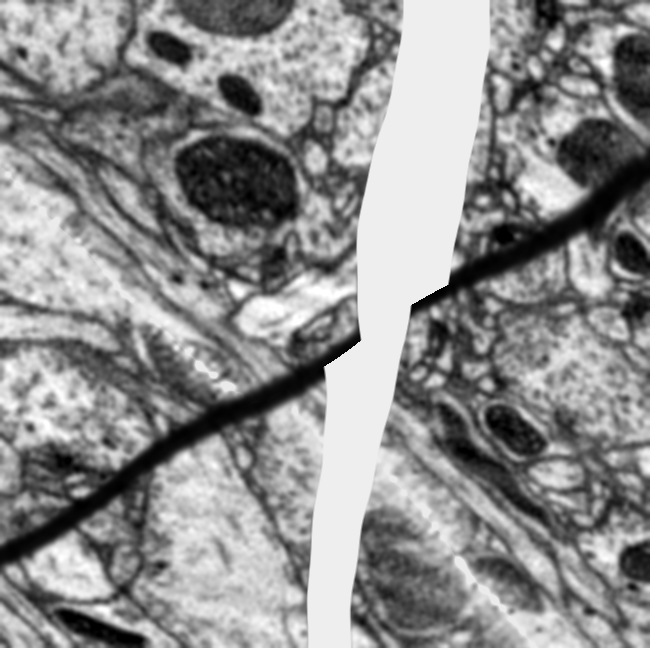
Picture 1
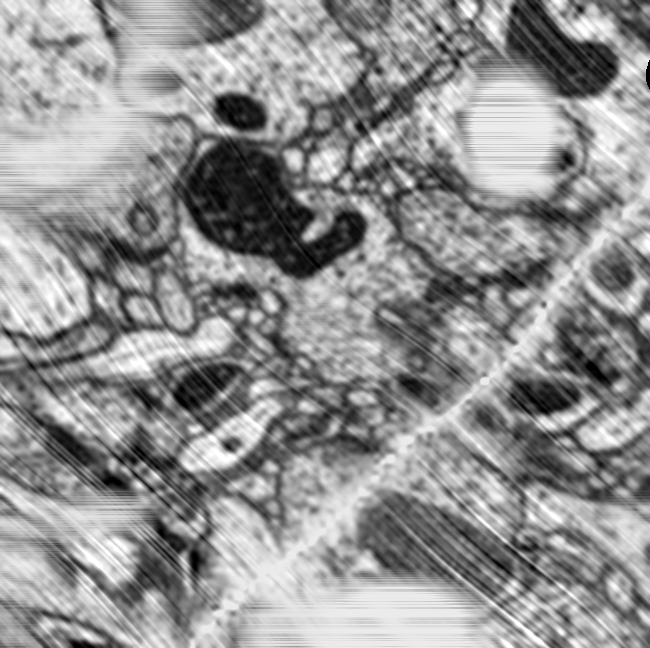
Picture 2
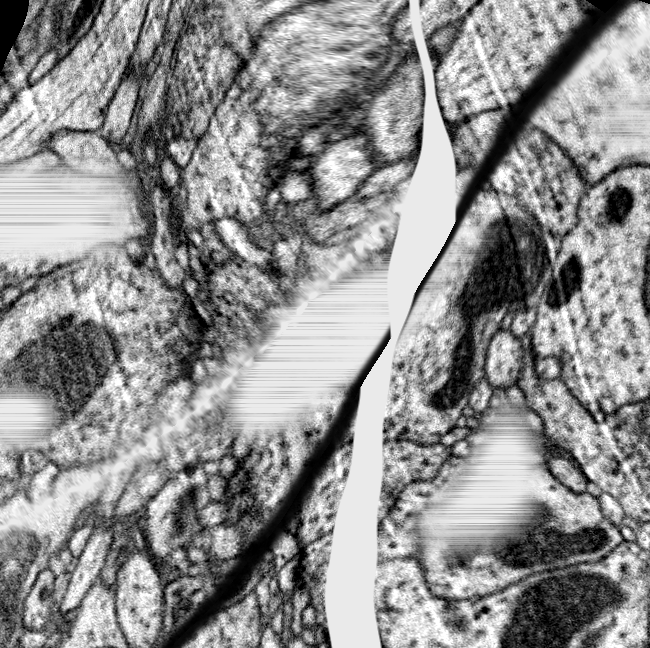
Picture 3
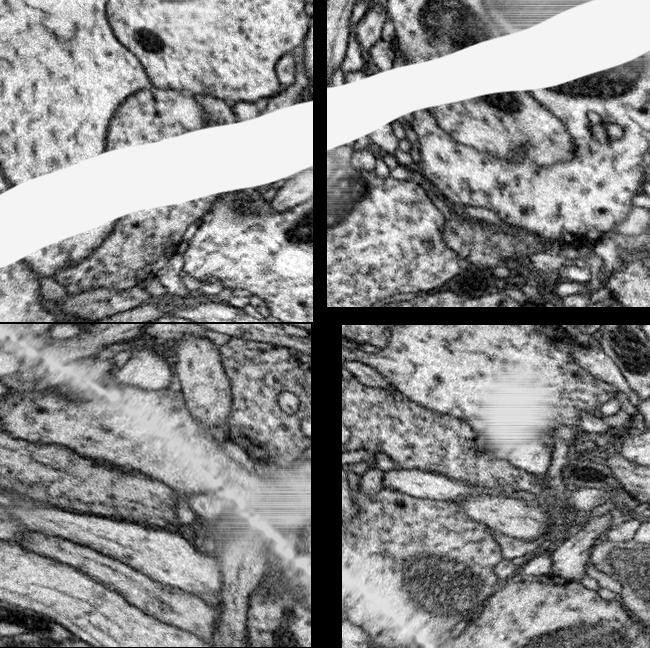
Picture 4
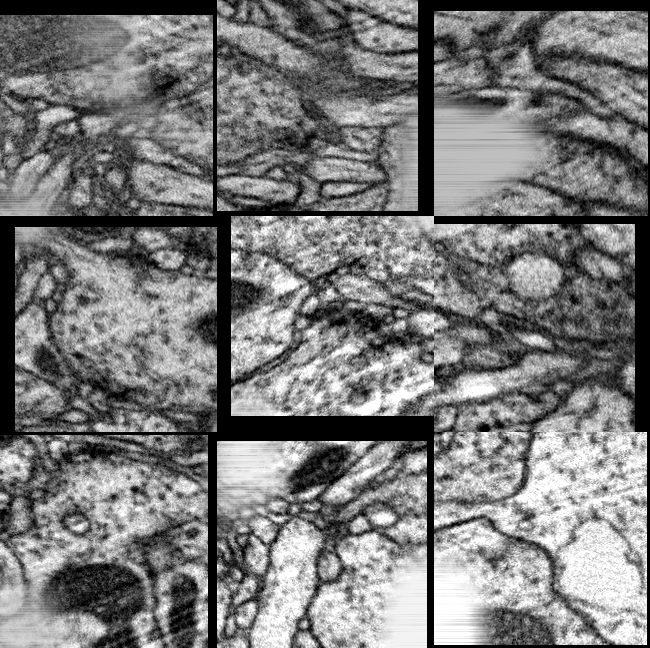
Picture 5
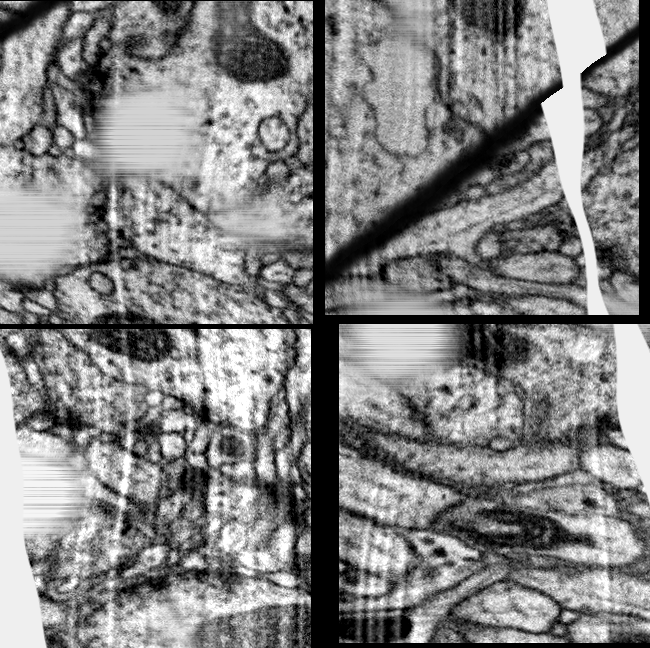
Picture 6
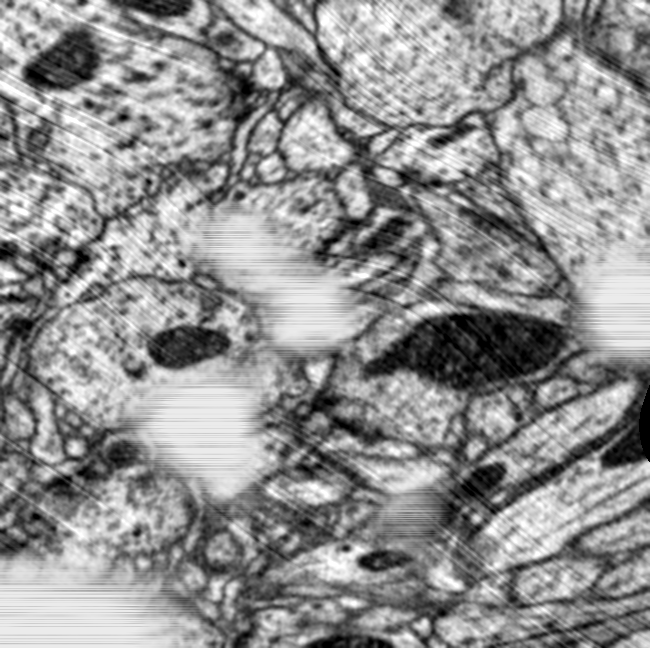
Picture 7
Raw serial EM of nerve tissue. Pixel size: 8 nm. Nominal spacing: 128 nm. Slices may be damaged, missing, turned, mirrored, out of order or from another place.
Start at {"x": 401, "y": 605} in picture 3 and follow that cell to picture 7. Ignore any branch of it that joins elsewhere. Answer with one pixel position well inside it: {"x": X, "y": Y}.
{"x": 115, "y": 103}

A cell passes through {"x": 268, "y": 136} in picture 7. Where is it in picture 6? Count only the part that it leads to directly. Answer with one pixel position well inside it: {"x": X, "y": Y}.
{"x": 68, "y": 116}

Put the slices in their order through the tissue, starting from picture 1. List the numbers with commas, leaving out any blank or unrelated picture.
1, 2, 3, 4, 5, 6, 7

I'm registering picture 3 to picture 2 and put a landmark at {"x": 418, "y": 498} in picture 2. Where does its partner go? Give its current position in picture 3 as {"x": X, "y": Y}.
{"x": 116, "y": 375}

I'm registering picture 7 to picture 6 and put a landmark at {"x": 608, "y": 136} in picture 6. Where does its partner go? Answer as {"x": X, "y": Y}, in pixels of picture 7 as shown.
{"x": 352, "y": 156}

